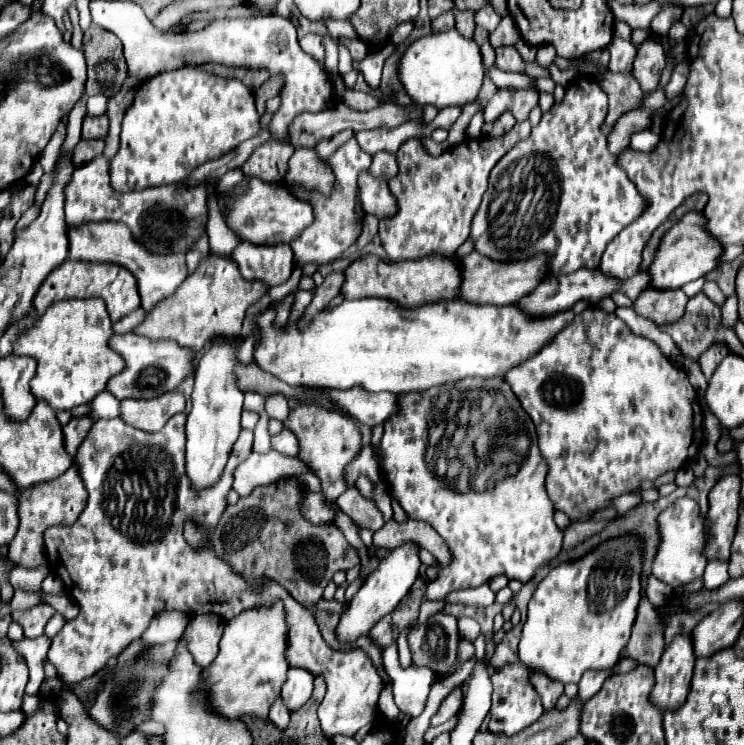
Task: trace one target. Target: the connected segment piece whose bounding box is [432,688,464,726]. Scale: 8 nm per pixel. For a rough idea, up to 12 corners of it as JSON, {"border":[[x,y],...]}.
{"border":[[452,690],[432,718],[434,726],[448,722],[462,708],[462,690]]}

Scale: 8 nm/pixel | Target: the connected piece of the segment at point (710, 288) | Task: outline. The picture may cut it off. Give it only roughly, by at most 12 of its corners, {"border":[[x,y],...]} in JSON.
{"border":[[706,280],[704,294],[718,306],[726,300],[716,280]]}

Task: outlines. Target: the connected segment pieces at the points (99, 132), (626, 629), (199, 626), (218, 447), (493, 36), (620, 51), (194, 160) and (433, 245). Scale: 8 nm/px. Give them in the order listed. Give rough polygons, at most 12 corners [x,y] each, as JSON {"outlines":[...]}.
{"outlines":[[[108,114],[84,116],[82,138],[106,138]],[[608,538],[538,584],[520,660],[562,684],[612,668],[644,540]],[[200,614],[184,636],[194,662],[210,666],[218,654],[224,618]],[[234,348],[198,360],[186,420],[186,476],[220,482],[242,432]],[[502,16],[502,22],[490,32],[494,48],[514,46],[520,40],[514,20]],[[620,36],[608,46],[608,70],[632,68],[634,44]],[[194,66],[138,88],[118,192],[180,182],[256,136],[252,90]],[[532,126],[466,138],[438,158],[396,152],[388,258],[450,258],[470,236],[490,170]]]}

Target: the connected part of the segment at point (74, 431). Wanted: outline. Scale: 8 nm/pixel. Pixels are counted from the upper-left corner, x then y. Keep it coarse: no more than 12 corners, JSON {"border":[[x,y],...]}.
{"border":[[90,416],[72,418],[64,428],[64,448],[76,456],[92,428]]}

